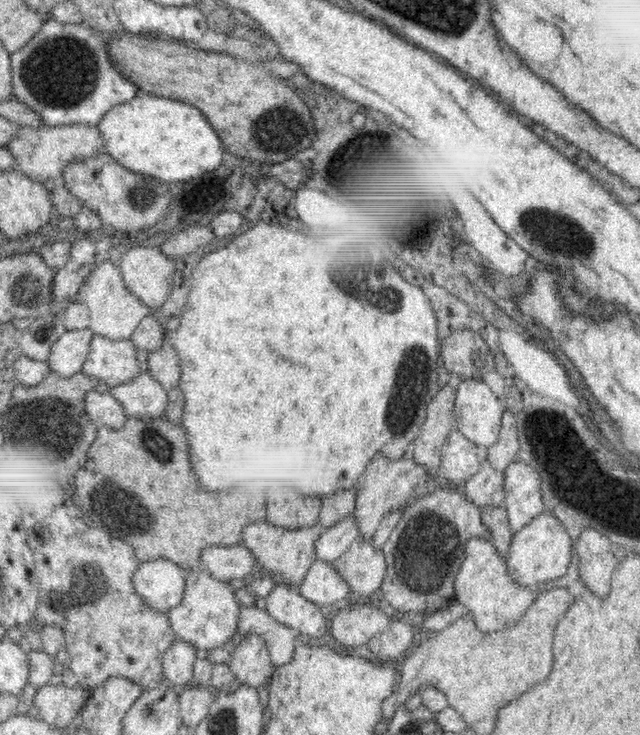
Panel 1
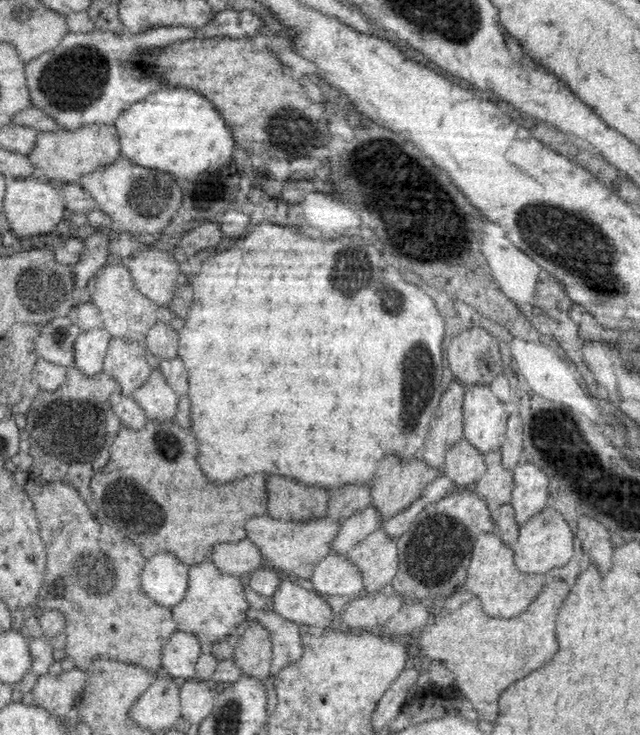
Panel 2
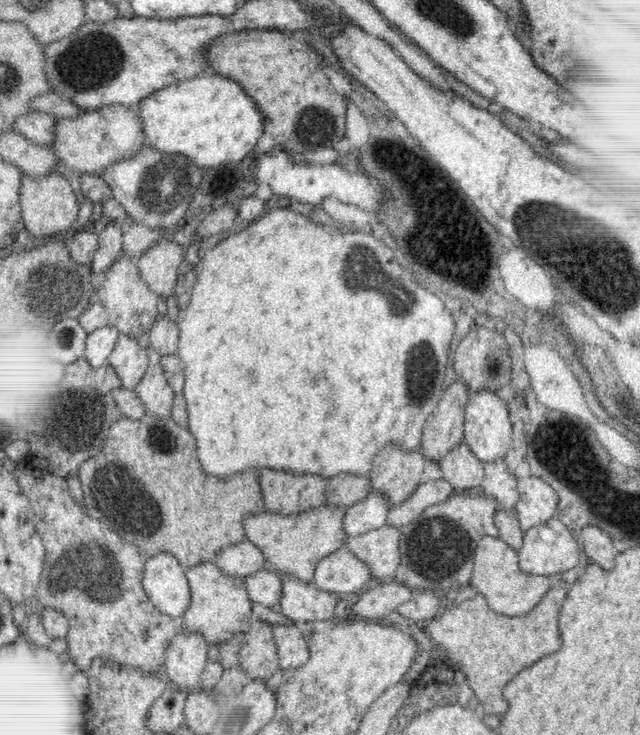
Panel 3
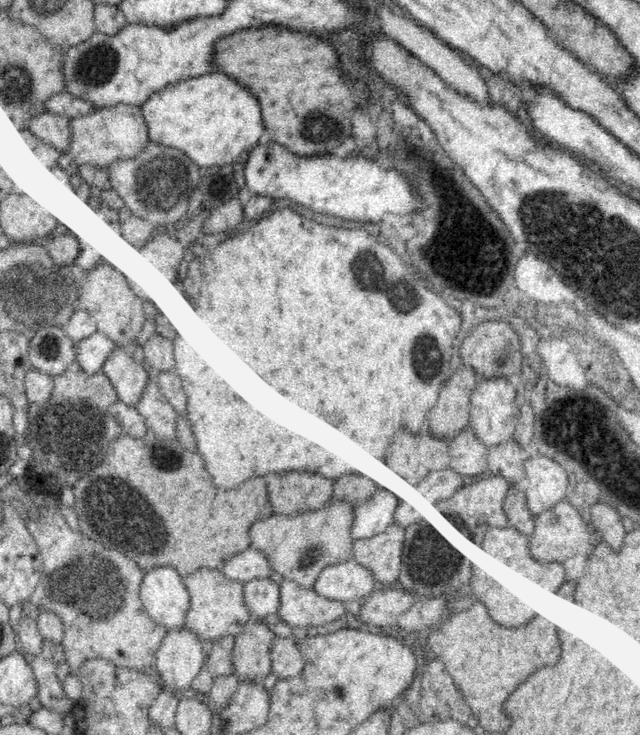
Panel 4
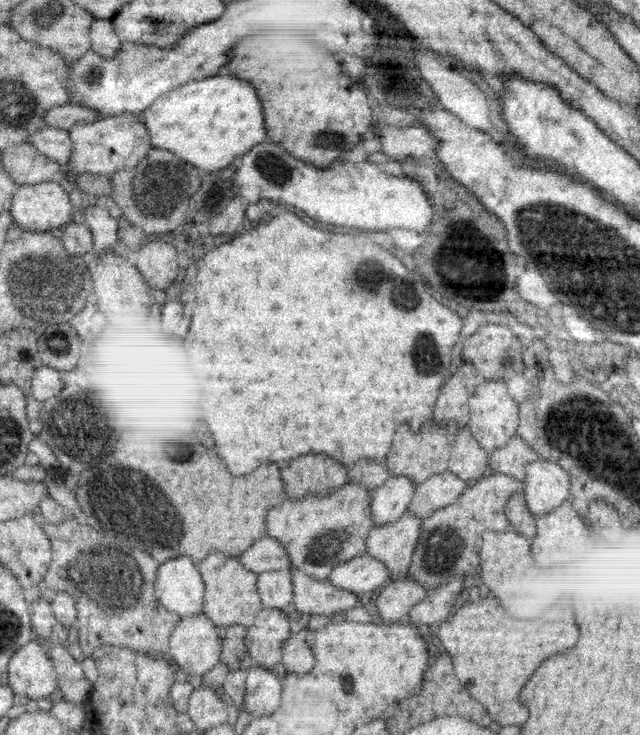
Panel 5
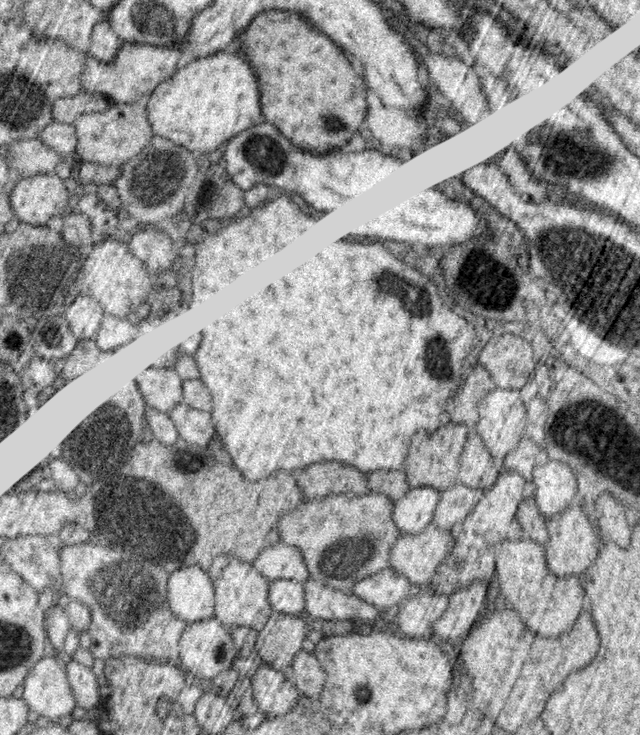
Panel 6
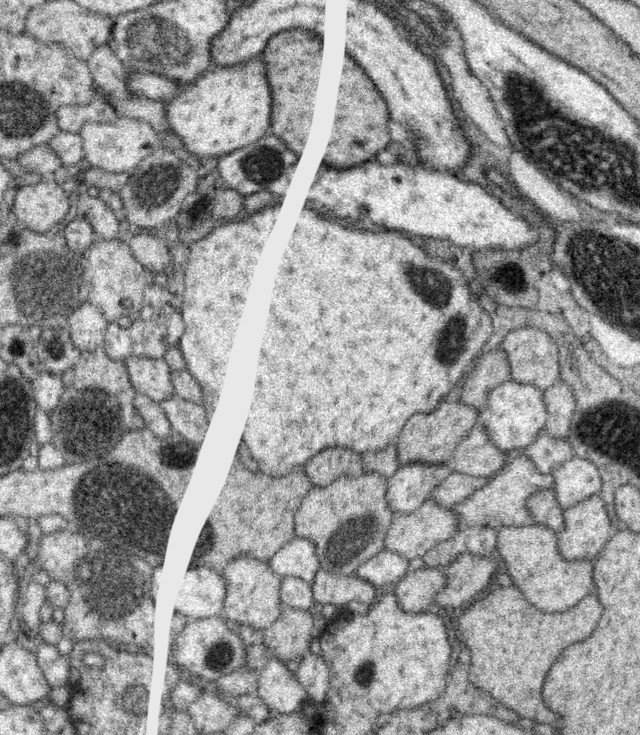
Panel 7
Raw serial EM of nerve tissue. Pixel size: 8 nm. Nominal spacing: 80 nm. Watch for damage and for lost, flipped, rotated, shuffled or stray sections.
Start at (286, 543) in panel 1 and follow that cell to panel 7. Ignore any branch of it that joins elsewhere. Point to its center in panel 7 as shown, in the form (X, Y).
(348, 520)

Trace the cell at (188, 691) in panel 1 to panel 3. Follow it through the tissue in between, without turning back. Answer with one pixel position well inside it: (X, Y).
(203, 713)

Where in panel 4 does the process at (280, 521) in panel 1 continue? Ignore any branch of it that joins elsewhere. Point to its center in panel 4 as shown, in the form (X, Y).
(292, 492)

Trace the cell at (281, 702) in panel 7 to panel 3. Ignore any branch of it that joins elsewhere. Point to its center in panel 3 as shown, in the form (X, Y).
(260, 703)

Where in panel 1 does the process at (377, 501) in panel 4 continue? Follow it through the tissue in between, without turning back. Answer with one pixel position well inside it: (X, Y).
(332, 544)

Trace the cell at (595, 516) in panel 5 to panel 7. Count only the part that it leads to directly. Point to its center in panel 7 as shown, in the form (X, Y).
(629, 506)

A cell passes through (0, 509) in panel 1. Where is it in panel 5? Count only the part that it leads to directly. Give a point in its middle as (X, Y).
(20, 545)

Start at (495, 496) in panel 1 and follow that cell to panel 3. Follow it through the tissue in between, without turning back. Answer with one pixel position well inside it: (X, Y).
(499, 483)

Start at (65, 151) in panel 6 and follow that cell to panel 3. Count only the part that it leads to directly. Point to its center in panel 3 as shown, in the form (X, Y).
(40, 127)

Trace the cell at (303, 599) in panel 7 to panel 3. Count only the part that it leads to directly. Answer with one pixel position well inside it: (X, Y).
(265, 586)

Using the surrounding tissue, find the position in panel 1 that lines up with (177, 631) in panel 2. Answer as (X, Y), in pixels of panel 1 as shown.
(180, 636)

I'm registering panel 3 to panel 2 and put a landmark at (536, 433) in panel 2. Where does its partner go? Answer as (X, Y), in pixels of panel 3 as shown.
(536, 449)

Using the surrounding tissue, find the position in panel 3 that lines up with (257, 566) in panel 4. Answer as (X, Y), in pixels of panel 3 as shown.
(261, 558)

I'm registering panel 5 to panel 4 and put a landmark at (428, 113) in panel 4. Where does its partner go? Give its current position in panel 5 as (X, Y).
(417, 125)

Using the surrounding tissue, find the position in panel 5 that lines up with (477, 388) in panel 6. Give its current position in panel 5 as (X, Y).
(469, 378)

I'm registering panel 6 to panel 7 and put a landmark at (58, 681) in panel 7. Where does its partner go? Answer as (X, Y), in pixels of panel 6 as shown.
(94, 700)

